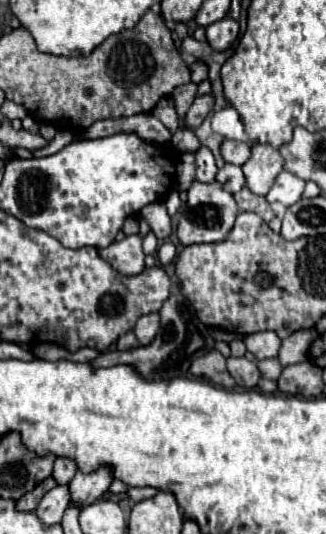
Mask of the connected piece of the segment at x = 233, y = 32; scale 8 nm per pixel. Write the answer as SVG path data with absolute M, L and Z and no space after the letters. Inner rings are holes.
M225 17L207 27L207 41L215 51L229 49L239 37L239 23L231 17Z

